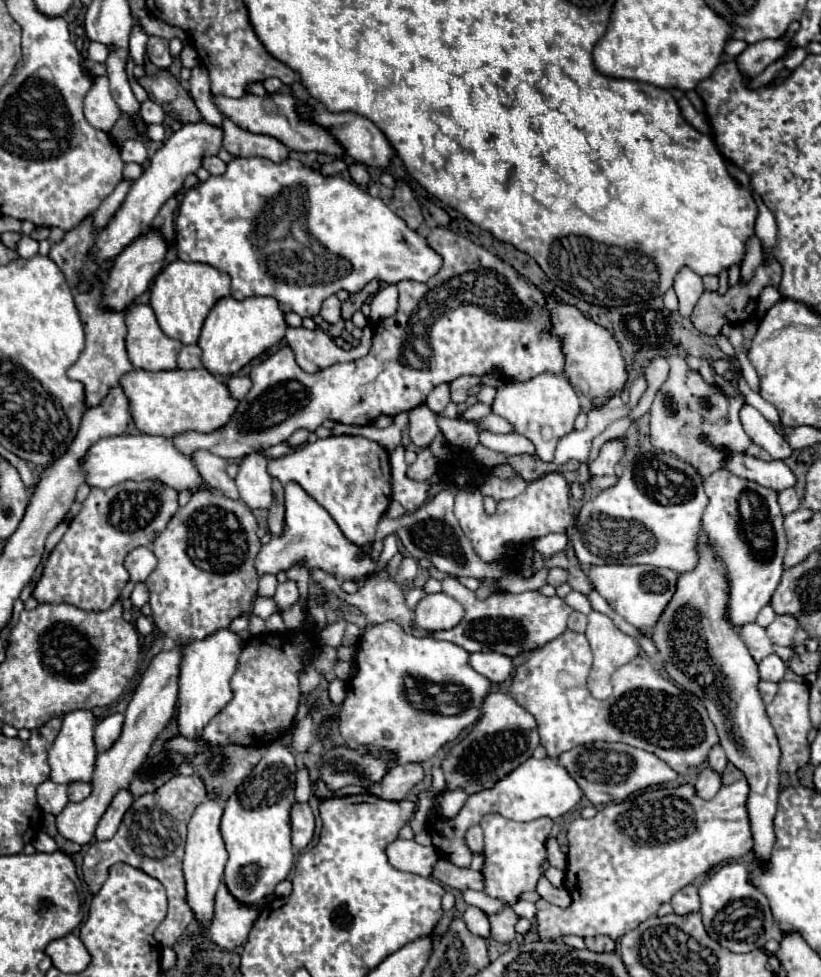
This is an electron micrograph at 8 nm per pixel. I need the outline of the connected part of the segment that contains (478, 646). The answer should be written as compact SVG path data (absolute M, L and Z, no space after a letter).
M444 578L442 592L456 598L464 606L466 614L452 630L432 632L432 636L436 640L454 642L468 652L500 652L514 658L518 654L538 650L566 630L566 620L572 614L572 608L560 596L542 596L534 590L522 594L494 592L486 600L478 600L472 590L464 588L454 578Z

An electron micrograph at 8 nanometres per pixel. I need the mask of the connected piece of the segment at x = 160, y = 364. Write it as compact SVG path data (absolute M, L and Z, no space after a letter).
M134 304L126 310L126 326L128 326L128 336L126 336L126 350L128 358L134 368L158 372L158 370L174 370L178 366L178 350L182 350L182 342L168 338L162 328L158 326L158 320L154 316L154 310L146 304Z

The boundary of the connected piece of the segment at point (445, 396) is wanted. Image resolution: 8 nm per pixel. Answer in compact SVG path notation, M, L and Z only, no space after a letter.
M442 383L430 392L425 404L438 414L445 409L450 401L450 386L448 383Z

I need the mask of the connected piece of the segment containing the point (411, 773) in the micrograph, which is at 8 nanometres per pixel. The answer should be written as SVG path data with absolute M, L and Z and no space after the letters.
M404 764L404 766L394 766L382 784L382 792L386 800L400 802L406 798L410 788L418 784L424 778L424 770L420 764Z

